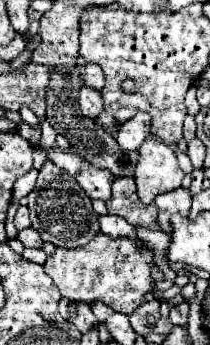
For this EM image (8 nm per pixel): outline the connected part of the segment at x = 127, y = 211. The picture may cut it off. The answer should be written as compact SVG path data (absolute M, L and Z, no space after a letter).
M114 177L112 183L112 197L106 201L108 215L124 217L134 227L146 227L146 229L160 229L158 225L158 209L156 205L142 205L142 201L136 195L134 177Z

